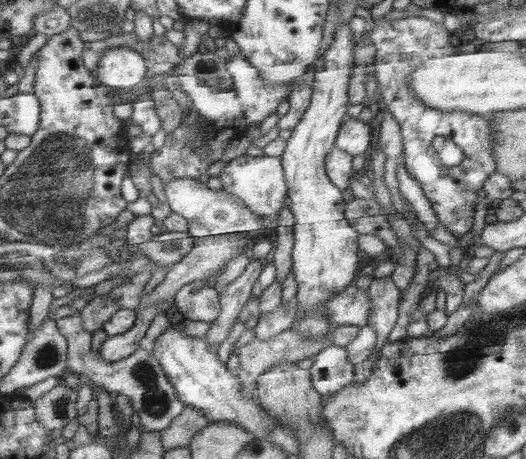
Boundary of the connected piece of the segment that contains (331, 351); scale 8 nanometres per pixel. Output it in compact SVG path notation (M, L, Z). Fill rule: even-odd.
M324 346L313 359L313 366L309 369L310 380L320 396L335 395L353 383L354 363L350 363L346 347Z

